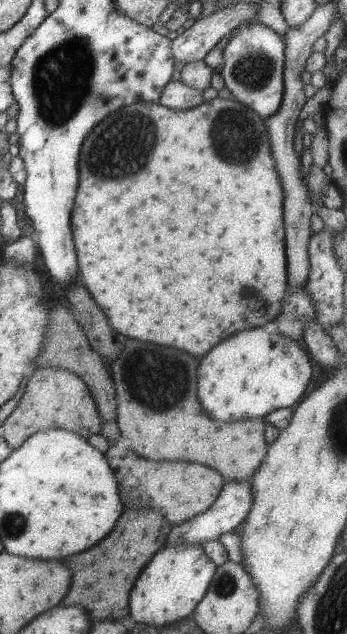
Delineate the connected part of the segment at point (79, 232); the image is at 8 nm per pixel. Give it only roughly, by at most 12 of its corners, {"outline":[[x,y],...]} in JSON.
{"outline":[[135,102],[70,226],[121,335],[201,357],[287,294],[264,119]]}

